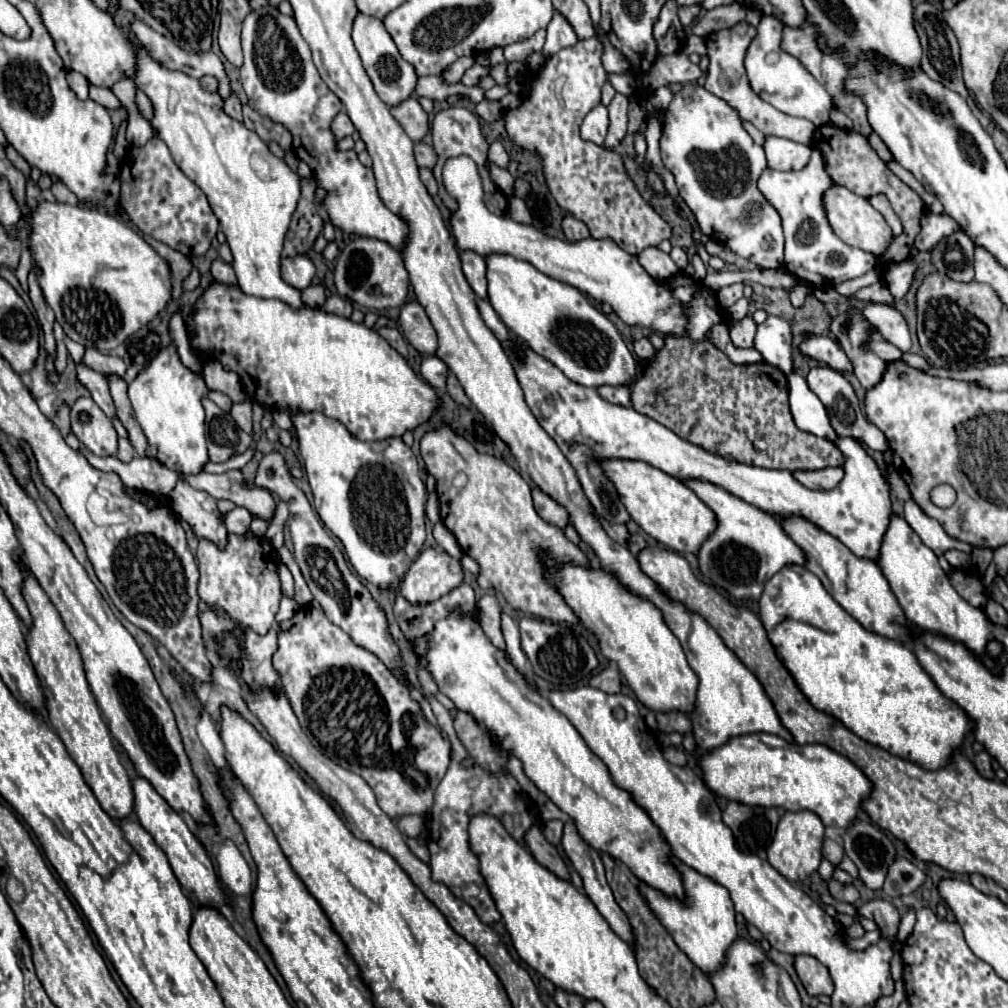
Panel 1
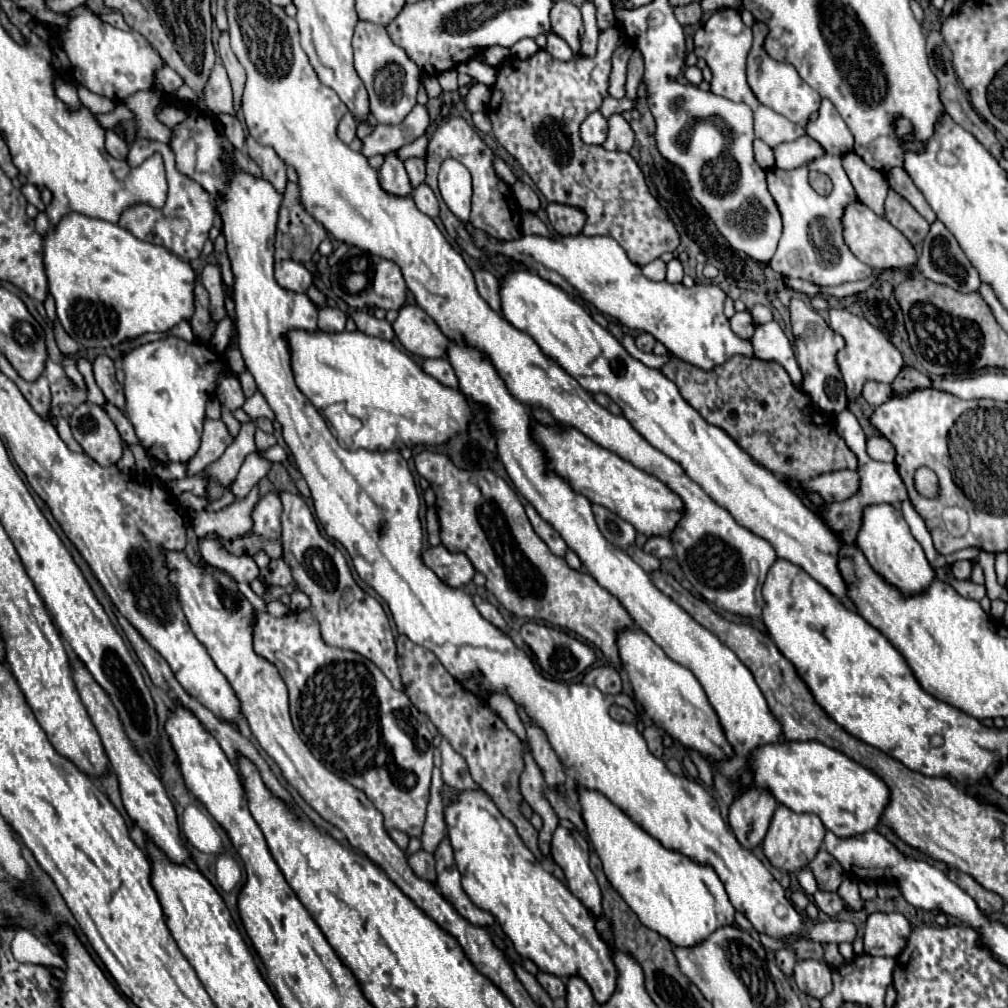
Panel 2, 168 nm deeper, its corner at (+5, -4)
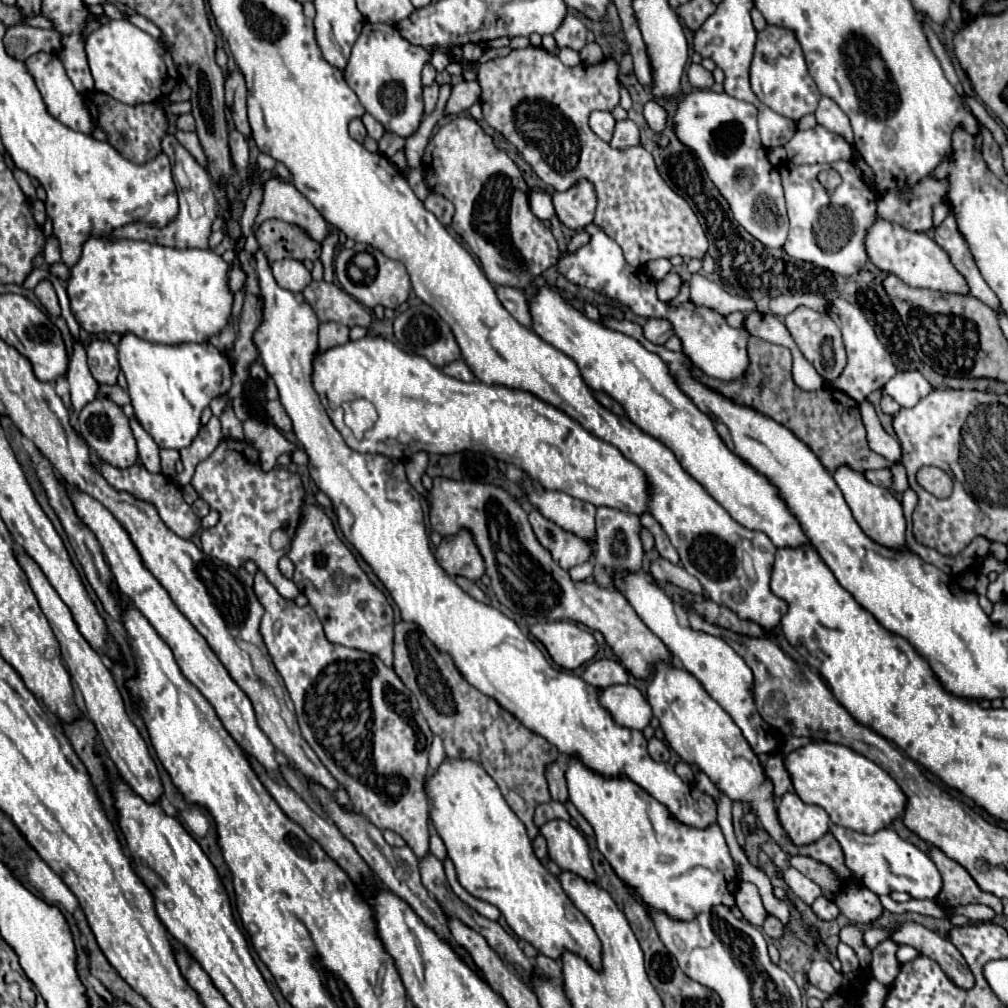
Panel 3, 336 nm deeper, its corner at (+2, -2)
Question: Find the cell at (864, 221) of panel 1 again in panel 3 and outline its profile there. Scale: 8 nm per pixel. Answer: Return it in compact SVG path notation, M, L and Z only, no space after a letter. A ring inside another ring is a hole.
M876 215L876 219L872 221L872 227L868 227L868 235L864 237L864 249L866 249L866 255L868 259L882 271L886 273L892 273L896 277L900 277L904 283L912 285L912 287L926 287L926 289L934 289L934 291L944 291L944 293L968 293L968 287L962 279L962 275L954 269L954 265L950 263L948 255L934 243L934 239L930 239L926 233L914 233L914 231L908 231L904 227L900 227L898 223L892 223L892 221L886 221L886 219L880 219Z

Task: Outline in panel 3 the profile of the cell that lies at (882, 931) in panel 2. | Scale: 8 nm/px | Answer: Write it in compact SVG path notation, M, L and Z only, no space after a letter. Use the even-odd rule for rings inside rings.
M904 921L892 929L888 939L898 945L910 945L918 949L922 955L934 959L958 987L970 989L974 985L974 977L968 971L960 951L946 937L926 929L924 925Z

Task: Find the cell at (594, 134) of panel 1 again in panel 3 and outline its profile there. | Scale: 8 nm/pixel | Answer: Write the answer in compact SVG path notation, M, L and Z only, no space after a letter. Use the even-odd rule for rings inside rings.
M592 111L590 115L590 129L602 139L610 141L614 131L614 117L608 111Z

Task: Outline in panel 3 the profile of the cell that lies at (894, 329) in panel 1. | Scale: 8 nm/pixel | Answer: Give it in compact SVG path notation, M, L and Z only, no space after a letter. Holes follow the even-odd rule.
M842 298L835 299L830 303L829 315L838 323L846 353L848 353L848 365L844 367L844 373L838 377L834 387L838 391L844 391L848 397L852 397L860 405L868 393L882 389L892 379L892 375L896 375L896 365L890 353L886 351L886 347L878 341L874 327L868 323L864 312L858 305Z

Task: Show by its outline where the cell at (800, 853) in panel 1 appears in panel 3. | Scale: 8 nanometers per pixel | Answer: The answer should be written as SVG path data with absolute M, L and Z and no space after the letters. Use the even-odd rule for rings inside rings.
M788 791L780 799L778 819L780 819L780 825L784 827L788 839L798 847L816 843L830 829L828 813L818 805L802 803L800 797L792 791Z

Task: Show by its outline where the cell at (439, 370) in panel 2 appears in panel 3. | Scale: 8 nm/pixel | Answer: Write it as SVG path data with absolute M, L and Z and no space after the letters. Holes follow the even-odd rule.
M452 361L452 363L444 365L442 371L454 379L460 379L460 381L474 381L474 375L464 361Z

